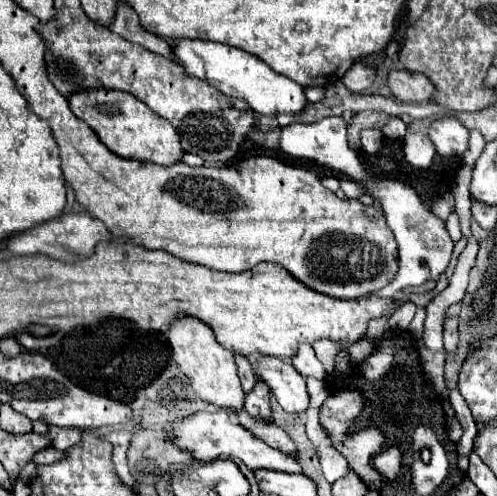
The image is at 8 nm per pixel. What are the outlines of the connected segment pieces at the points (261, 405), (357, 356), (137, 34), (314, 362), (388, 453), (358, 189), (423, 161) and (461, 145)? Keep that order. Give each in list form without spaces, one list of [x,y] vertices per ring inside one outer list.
[[[257,381],[257,387],[245,397],[245,411],[257,421],[273,421],[273,411],[269,405],[269,387]]]
[[[361,339],[349,347],[349,359],[361,363],[365,357],[371,355],[371,351],[373,351],[373,343],[369,339]]]
[[[119,1],[119,7],[117,7],[117,15],[109,27],[113,33],[121,35],[123,39],[129,39],[131,43],[135,45],[141,45],[145,47],[147,51],[153,51],[155,55],[163,55],[167,57],[169,55],[169,41],[145,31],[141,25],[139,25],[139,19],[135,15],[135,11],[131,11],[129,5],[121,3]]]
[[[303,343],[299,349],[297,349],[297,355],[293,357],[293,367],[305,375],[305,377],[315,377],[315,379],[323,379],[325,375],[325,369],[321,365],[321,361],[315,357],[313,353],[313,347]]]
[[[389,447],[389,449],[383,449],[375,459],[373,459],[373,467],[377,471],[381,471],[381,475],[385,479],[395,479],[397,473],[399,473],[399,467],[401,467],[401,453],[397,447]]]
[[[341,179],[340,188],[344,191],[345,195],[349,199],[358,199],[364,194],[364,188],[358,183],[352,180]]]
[[[409,133],[405,137],[405,159],[415,169],[427,169],[433,163],[435,149],[429,145],[429,137],[423,133]]]
[[[443,117],[431,123],[429,137],[443,157],[461,157],[469,147],[469,131],[455,117]]]

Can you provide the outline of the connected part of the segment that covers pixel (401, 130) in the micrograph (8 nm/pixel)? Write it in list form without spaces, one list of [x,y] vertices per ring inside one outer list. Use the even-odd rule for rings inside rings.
[[[393,117],[393,119],[383,127],[383,133],[385,133],[385,137],[389,137],[389,139],[401,139],[401,137],[405,137],[405,123],[403,123],[399,117]]]

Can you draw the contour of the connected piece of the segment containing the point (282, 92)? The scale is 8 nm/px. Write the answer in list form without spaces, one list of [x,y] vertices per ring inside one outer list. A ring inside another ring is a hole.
[[[179,39],[175,49],[177,63],[185,69],[187,75],[193,75],[197,79],[207,81],[209,85],[217,87],[227,97],[239,97],[245,99],[251,109],[259,115],[279,115],[279,113],[299,113],[305,105],[305,93],[303,87],[293,83],[291,79],[277,75],[271,67],[261,63],[261,59],[247,55],[241,49],[211,43],[211,41],[191,41],[191,39]]]

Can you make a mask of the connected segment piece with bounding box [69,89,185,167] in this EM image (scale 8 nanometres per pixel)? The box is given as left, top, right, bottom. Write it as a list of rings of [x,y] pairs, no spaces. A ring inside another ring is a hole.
[[[107,89],[75,93],[69,97],[69,107],[75,113],[75,117],[85,121],[97,133],[97,137],[119,157],[169,167],[181,161],[181,155],[185,153],[173,125],[157,113],[153,113],[143,101],[139,101],[131,93]]]

